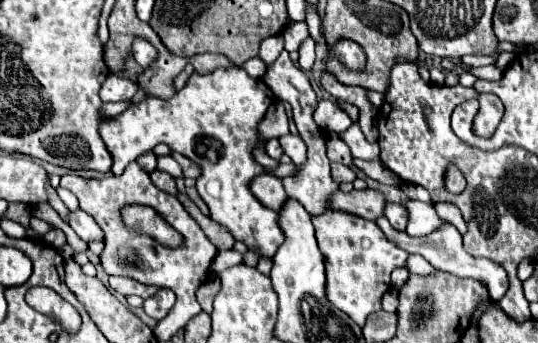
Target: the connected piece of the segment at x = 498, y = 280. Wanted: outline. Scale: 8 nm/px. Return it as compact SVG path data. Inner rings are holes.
M380 217L376 223L378 223L378 227L384 231L384 235L386 235L392 243L396 243L398 247L402 247L402 249L408 251L408 253L418 253L418 255L422 255L422 257L424 257L426 261L430 261L436 269L448 271L448 273L452 273L452 275L456 275L456 277L472 277L472 279L484 281L486 287L488 287L488 291L490 291L490 297L492 297L492 299L498 301L498 299L502 299L502 295L508 291L508 275L506 275L506 271L504 271L498 263L494 263L494 261L490 261L490 259L480 259L480 257L468 255L468 253L464 251L464 247L462 247L462 235L458 233L458 229L456 229L452 223L442 221L442 227L438 227L438 231L432 231L432 233L426 235L426 237L410 237L410 235L406 235L404 231L394 231L394 229L390 227L390 223L386 221L386 217Z

